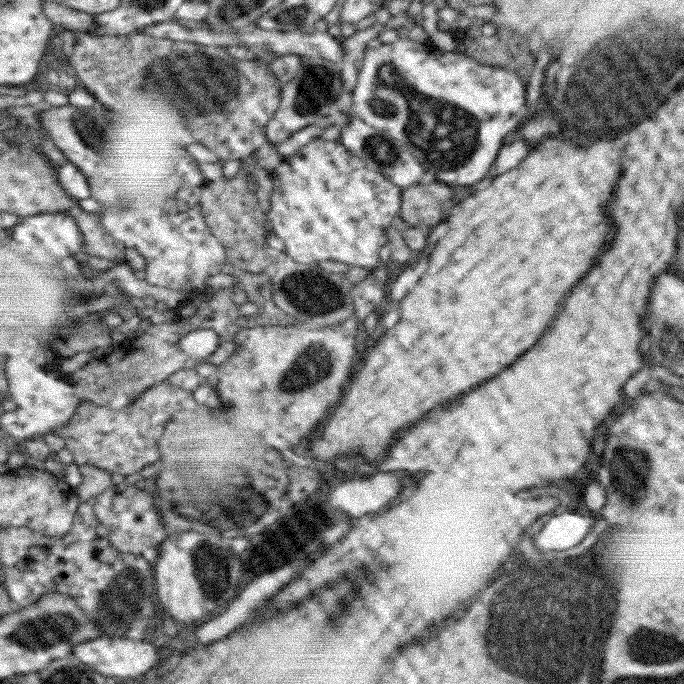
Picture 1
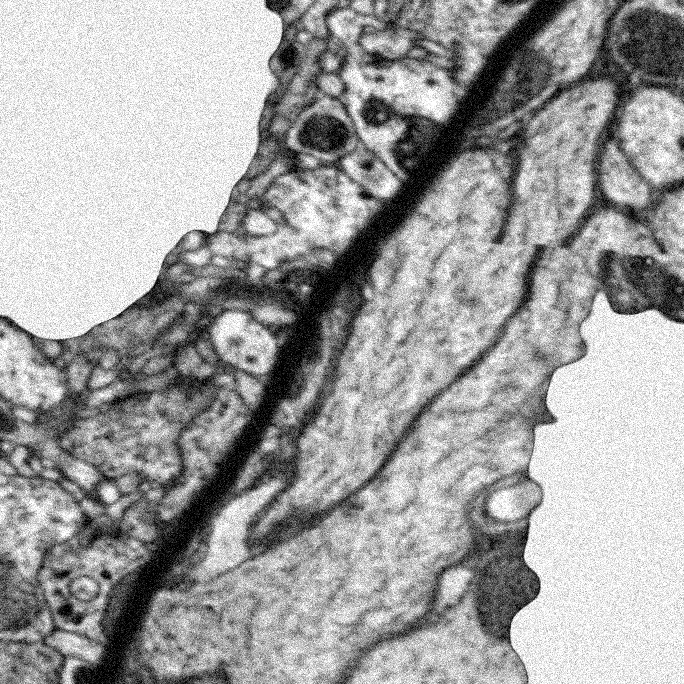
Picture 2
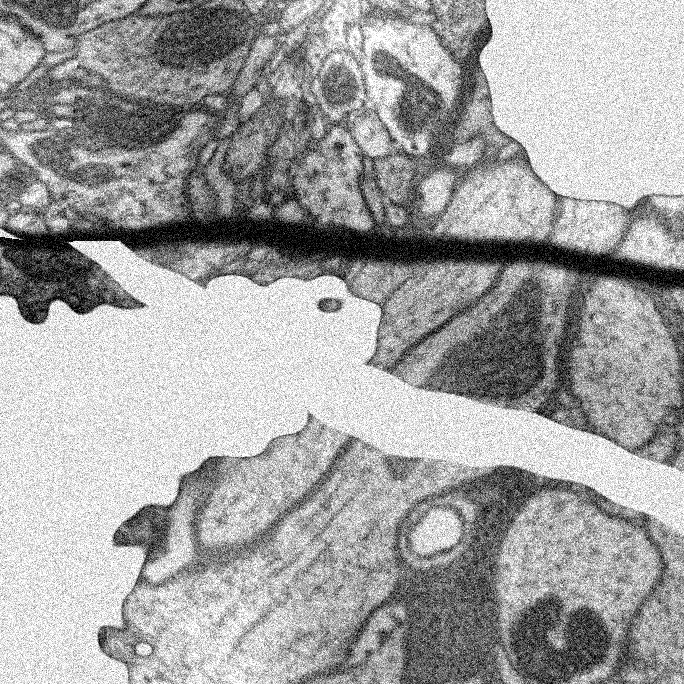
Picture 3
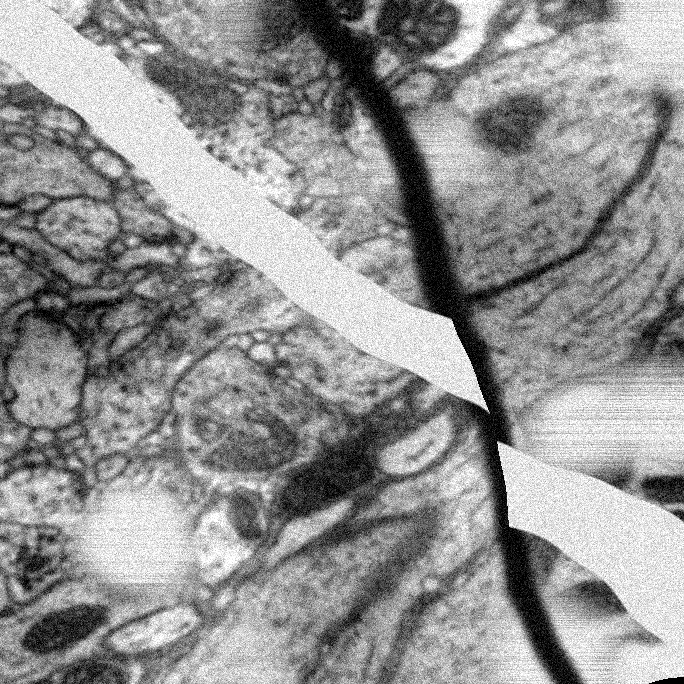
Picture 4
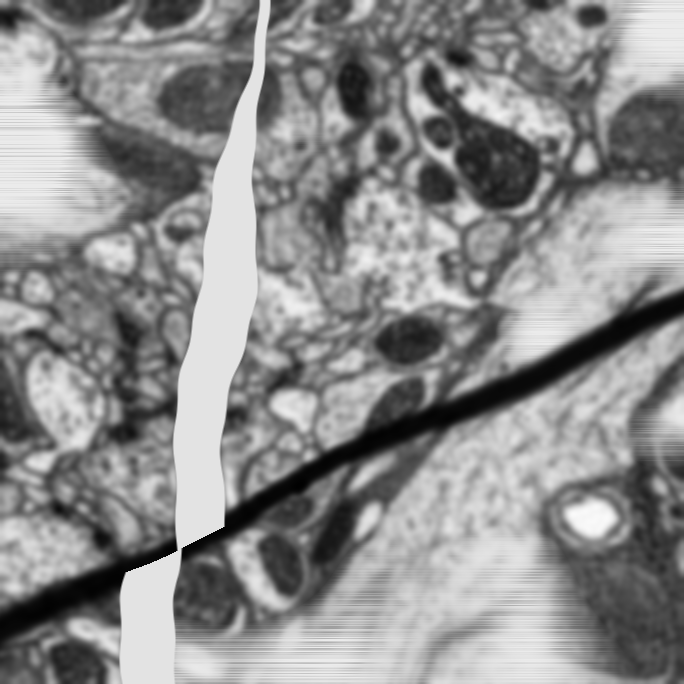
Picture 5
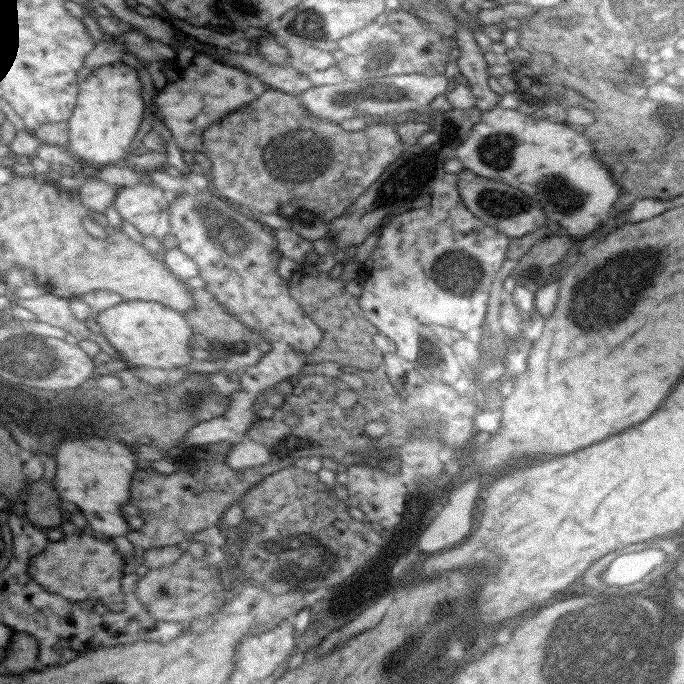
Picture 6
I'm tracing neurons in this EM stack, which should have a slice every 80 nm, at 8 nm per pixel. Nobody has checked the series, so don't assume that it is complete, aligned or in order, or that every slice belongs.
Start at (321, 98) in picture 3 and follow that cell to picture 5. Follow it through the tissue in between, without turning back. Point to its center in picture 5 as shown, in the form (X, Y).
(387, 138)

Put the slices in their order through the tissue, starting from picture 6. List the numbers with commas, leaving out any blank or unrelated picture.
6, 4, 1, 5, 2, 3

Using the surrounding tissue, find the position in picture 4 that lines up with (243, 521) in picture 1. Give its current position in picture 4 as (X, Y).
(267, 462)

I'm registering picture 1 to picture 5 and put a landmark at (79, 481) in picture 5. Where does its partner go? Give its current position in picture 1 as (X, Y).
(52, 442)

